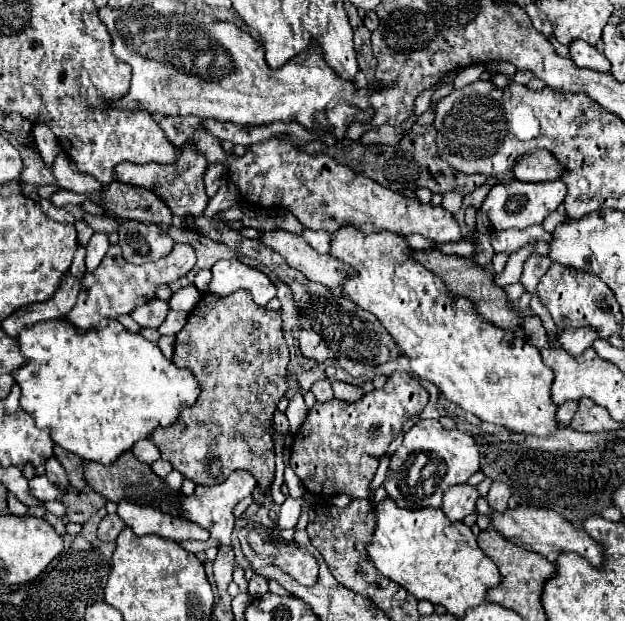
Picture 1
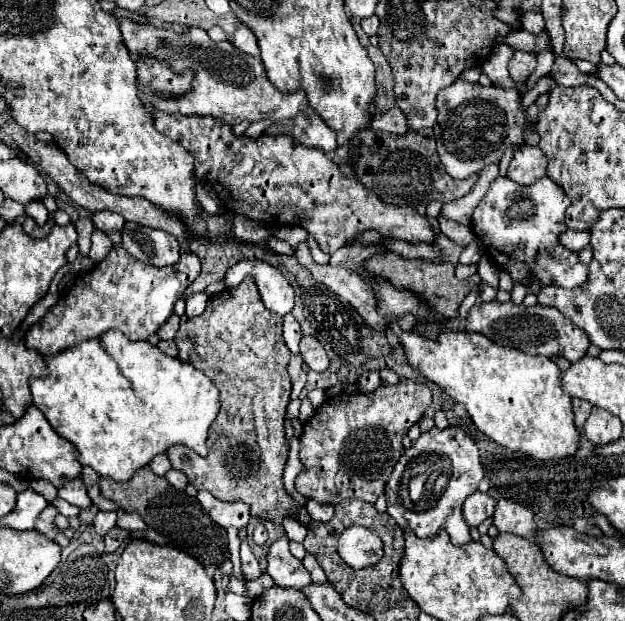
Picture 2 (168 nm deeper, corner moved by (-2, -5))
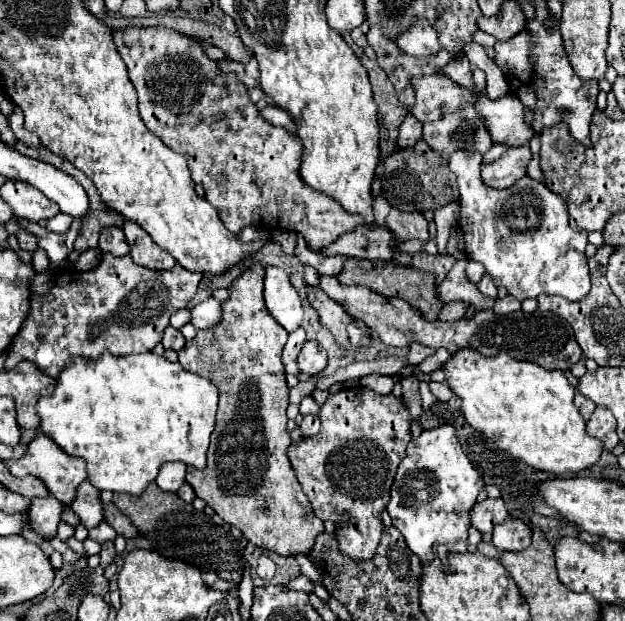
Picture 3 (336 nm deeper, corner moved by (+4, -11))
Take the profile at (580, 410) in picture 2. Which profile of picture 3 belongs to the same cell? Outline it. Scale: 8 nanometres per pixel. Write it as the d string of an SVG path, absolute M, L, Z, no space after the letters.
M576 393L576 397L574 397L574 405L580 409L580 413L582 413L584 419L590 419L590 415L592 415L594 409L596 409L596 405L592 403L592 399L586 399L586 397L580 395L580 393Z

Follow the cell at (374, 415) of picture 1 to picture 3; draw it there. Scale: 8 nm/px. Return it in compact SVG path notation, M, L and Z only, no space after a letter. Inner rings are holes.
M348 387L342 389L326 399L318 413L322 421L322 429L318 435L302 437L294 441L288 447L288 459L292 463L292 469L296 471L296 477L312 503L314 515L322 521L332 521L336 525L336 539L340 545L340 551L344 555L350 555L352 559L372 559L382 535L382 511L386 509L386 503L390 501L390 487L394 483L394 475L398 469L398 463L402 457L406 457L406 447L412 439L410 435L410 413L404 407L402 399L396 399L390 395L378 395L366 387ZM340 515L348 515L348 521L338 527Z

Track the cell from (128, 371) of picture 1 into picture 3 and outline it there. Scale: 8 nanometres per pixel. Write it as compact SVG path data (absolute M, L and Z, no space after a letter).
M104 353L100 359L74 359L70 365L60 373L56 391L52 397L42 397L36 405L36 411L42 419L40 427L42 431L68 455L82 457L88 463L88 481L100 489L100 491L112 491L112 493L130 493L130 495L140 495L148 483L152 483L158 477L158 471L164 463L168 461L182 461L186 465L192 465L196 469L206 467L206 451L210 443L210 435L214 431L214 415L216 415L216 405L218 405L218 389L204 377L194 375L186 371L180 363L172 363L160 355L154 353L142 353L142 355L126 355L126 357L114 357L110 353Z

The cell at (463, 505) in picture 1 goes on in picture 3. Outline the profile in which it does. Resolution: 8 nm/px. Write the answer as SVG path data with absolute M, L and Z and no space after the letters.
M486 499L482 503L476 503L470 511L472 523L478 531L482 533L492 533L494 525L506 521L506 517L510 517L506 505L502 499Z

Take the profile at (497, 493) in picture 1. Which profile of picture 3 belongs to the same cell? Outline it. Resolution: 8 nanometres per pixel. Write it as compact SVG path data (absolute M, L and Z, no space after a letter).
M506 519L498 527L494 527L494 539L492 543L496 549L502 551L524 551L532 541L530 527L520 519Z

